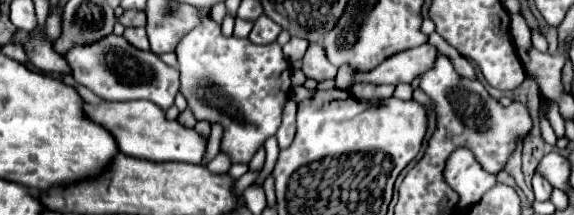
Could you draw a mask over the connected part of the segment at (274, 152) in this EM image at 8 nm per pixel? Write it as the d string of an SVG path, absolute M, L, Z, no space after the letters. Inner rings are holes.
M276 136L268 138L268 140L264 142L264 148L266 148L266 164L264 164L264 170L262 170L260 178L256 180L258 184L262 184L262 182L264 182L264 178L272 172L272 168L274 168L274 164L276 164L276 158L278 158L278 152L280 152L278 142L276 142Z

